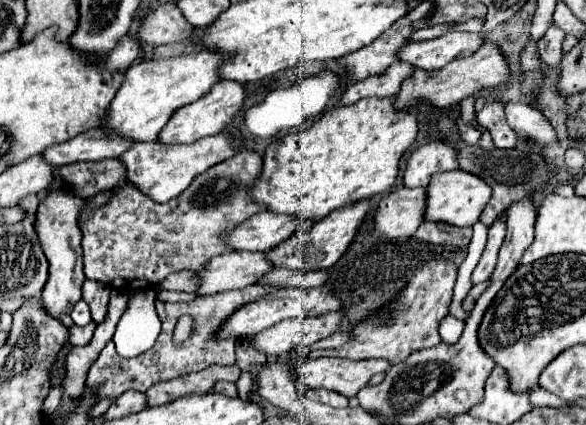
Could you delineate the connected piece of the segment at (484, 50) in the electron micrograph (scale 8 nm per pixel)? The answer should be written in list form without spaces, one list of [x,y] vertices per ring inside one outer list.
[[[483,43],[479,47],[479,51],[475,51],[473,55],[463,55],[451,63],[447,63],[441,69],[433,69],[433,71],[423,71],[417,69],[403,85],[401,91],[395,95],[395,107],[397,109],[405,109],[405,107],[413,107],[415,101],[425,99],[431,105],[439,107],[439,109],[447,109],[455,103],[461,103],[465,97],[479,93],[481,89],[487,87],[497,87],[497,85],[505,85],[509,81],[511,69],[507,63],[505,53],[495,45],[495,43]]]

